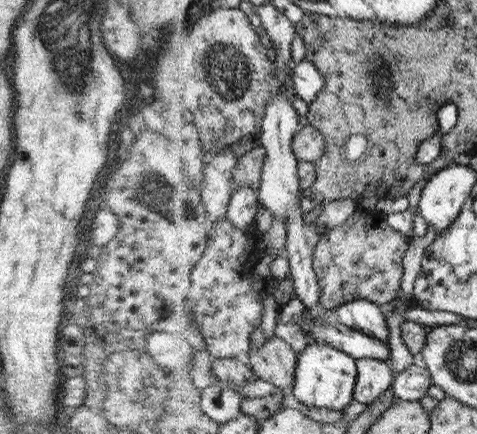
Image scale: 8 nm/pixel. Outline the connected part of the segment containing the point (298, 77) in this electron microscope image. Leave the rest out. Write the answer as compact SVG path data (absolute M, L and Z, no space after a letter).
M308 59L298 64L295 69L296 95L302 97L309 105L314 103L326 87L326 76L320 68Z

